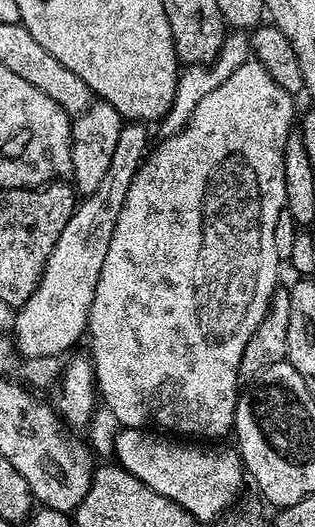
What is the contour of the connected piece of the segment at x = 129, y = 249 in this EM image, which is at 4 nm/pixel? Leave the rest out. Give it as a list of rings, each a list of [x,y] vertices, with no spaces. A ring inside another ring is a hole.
[[[249,60],[237,67],[237,71],[233,71],[233,75],[221,83],[221,87],[209,91],[209,95],[197,103],[185,128],[172,137],[162,138],[158,142],[160,145],[155,145],[147,153],[136,171],[113,230],[87,320],[89,341],[91,337],[89,356],[95,367],[97,393],[102,404],[116,415],[120,426],[128,429],[154,427],[171,435],[192,433],[195,439],[223,439],[226,433],[230,434],[234,430],[235,408],[241,392],[241,354],[245,352],[245,343],[249,343],[253,331],[257,331],[257,323],[265,319],[267,308],[271,306],[271,297],[280,284],[281,262],[277,247],[273,247],[273,227],[277,227],[277,215],[285,211],[285,145],[292,132],[291,124],[297,121],[294,103],[293,97],[277,87],[273,75],[269,75],[269,71],[265,71],[259,61]]]

